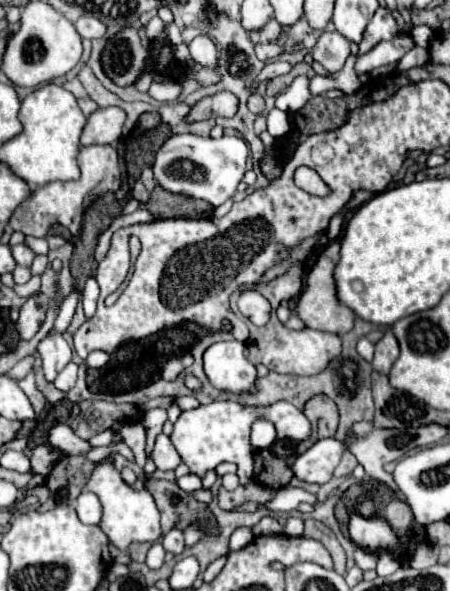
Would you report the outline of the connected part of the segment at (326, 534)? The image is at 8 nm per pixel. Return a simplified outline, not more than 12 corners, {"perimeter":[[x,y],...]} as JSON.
{"perimeter":[[307,518],[305,538],[323,542],[335,562],[345,574],[345,552],[323,522]]}

